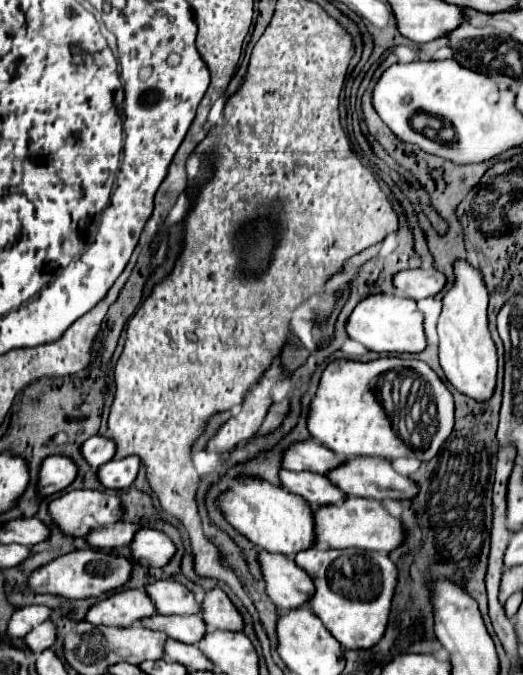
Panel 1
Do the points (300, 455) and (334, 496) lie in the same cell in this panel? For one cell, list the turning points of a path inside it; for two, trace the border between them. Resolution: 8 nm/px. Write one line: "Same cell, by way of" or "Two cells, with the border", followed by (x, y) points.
Two cells, with the border (283, 469), (292, 470), (293, 472), (309, 471), (315, 472), (315, 474), (327, 475)

